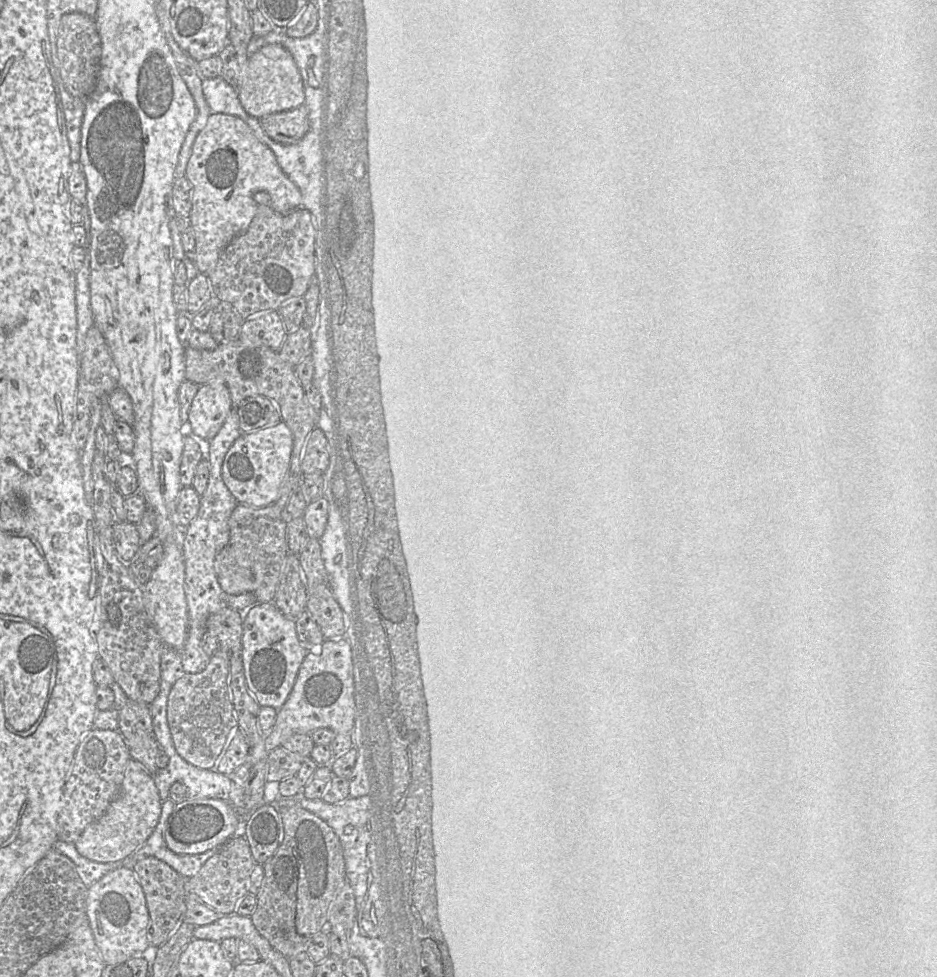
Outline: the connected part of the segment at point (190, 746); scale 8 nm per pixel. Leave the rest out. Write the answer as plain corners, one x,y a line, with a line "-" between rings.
219,649
212,655
203,671
185,673
175,682
168,697
167,720
178,754
196,767
214,769
229,741
231,733
238,727
230,689
229,655
225,651

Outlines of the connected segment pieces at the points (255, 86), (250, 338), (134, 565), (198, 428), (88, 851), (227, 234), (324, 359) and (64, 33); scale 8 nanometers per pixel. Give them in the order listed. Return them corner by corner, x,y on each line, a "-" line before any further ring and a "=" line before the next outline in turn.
268,44
252,54
236,87
244,110
261,119
304,105
303,80
291,53
279,44
=
264,311
244,320
239,339
279,350
288,334
278,311
=
156,535
141,545
139,551
129,564
131,575
141,587
150,580
163,556
164,545
=
224,383
200,385
188,411
193,437
211,440
221,429
231,409
231,395
=
130,759
118,797
106,813
89,825
74,843
78,853
95,862
122,861
140,848
158,824
163,800
155,784
155,775
150,774
137,760
=
223,113
209,116
205,127
195,138
185,176
192,185
189,219
196,240
195,265
200,273
212,268
224,248
248,228
259,205
269,206
278,213
289,213
301,207
300,191
282,171
272,150
237,116
=
321,291
315,322
309,330
311,336
310,356
314,366
312,384
320,393
323,410
332,413
328,410
329,396
331,396
329,381
329,376
331,376
329,310
327,298
321,297
=
68,13
60,20
54,46
52,46
50,30
48,36
57,77
63,81
63,86
72,98
81,102
79,117
84,117
87,101
97,87
102,56
102,40
96,21
83,13

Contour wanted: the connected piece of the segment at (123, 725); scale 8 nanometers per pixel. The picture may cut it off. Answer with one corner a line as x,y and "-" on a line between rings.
127,700
119,711
118,731
128,748
139,748
139,744
144,744
144,741
154,737
153,720
149,705

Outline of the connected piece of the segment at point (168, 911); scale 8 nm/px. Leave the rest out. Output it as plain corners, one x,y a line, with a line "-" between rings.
153,856
145,857
134,864
133,870
145,893
150,916
150,944
164,944
184,920
185,880
177,871

